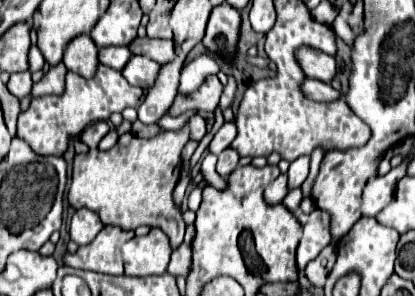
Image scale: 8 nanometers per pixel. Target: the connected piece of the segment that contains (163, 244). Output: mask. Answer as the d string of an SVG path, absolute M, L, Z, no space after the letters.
M152 228L146 236L134 236L122 248L124 274L126 276L150 276L164 274L170 262L172 246L170 238L160 230Z

